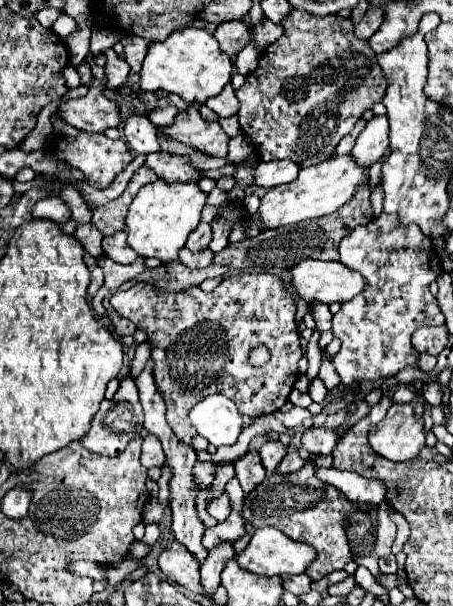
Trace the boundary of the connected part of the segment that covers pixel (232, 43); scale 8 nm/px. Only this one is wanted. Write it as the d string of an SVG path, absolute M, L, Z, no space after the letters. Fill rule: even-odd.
M242 20L222 22L218 24L214 38L220 44L220 50L226 52L230 58L234 58L248 42L248 26Z

